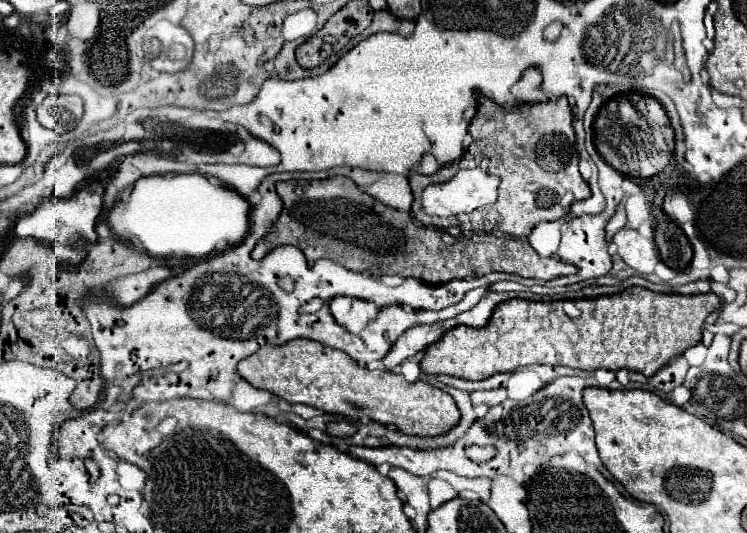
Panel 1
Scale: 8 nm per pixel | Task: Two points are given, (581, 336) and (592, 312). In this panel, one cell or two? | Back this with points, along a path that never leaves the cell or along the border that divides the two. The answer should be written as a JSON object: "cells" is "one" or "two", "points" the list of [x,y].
{"cells":"one","points":[[586,323]]}

